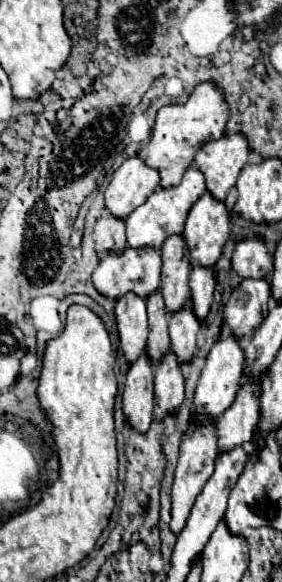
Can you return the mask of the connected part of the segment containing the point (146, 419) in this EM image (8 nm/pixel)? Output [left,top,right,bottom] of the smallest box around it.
[123,352,155,432]

